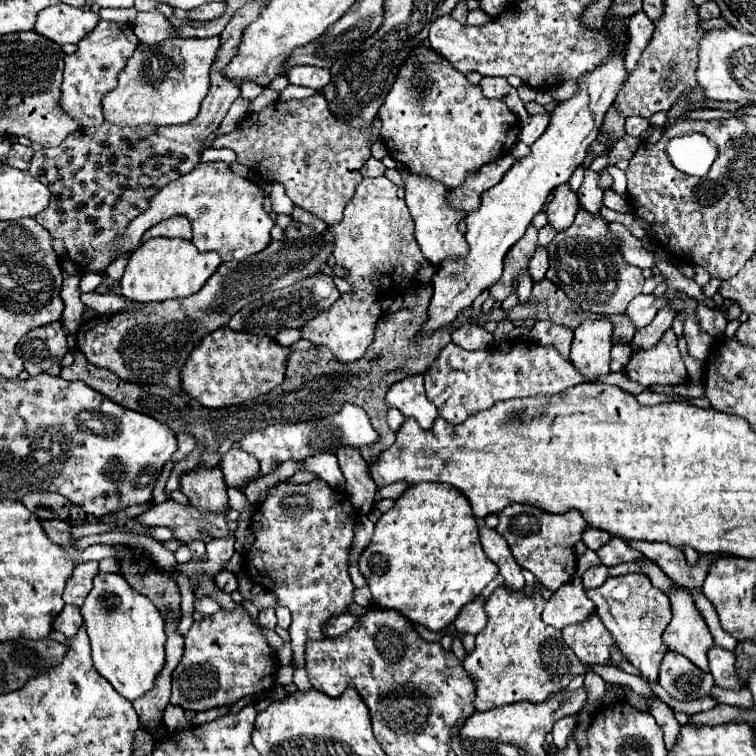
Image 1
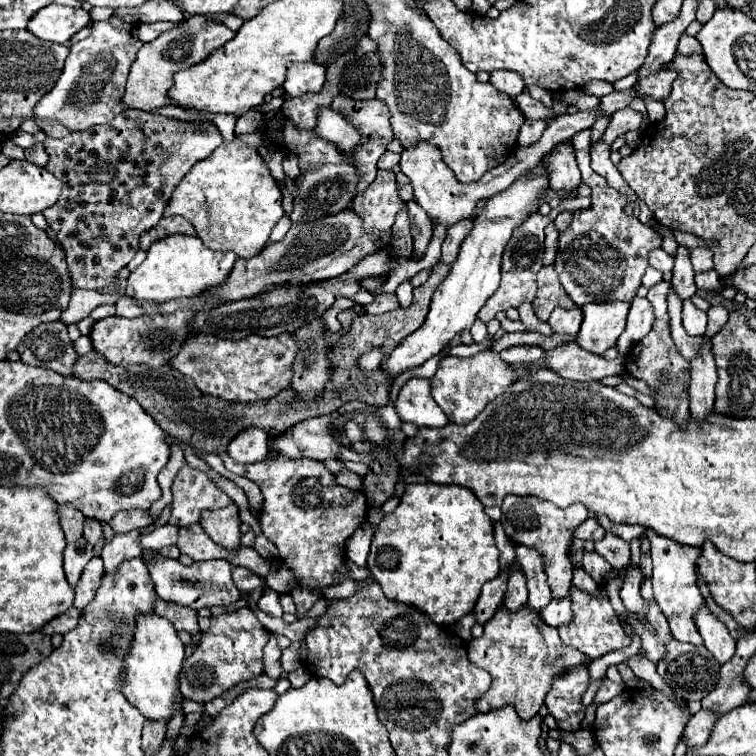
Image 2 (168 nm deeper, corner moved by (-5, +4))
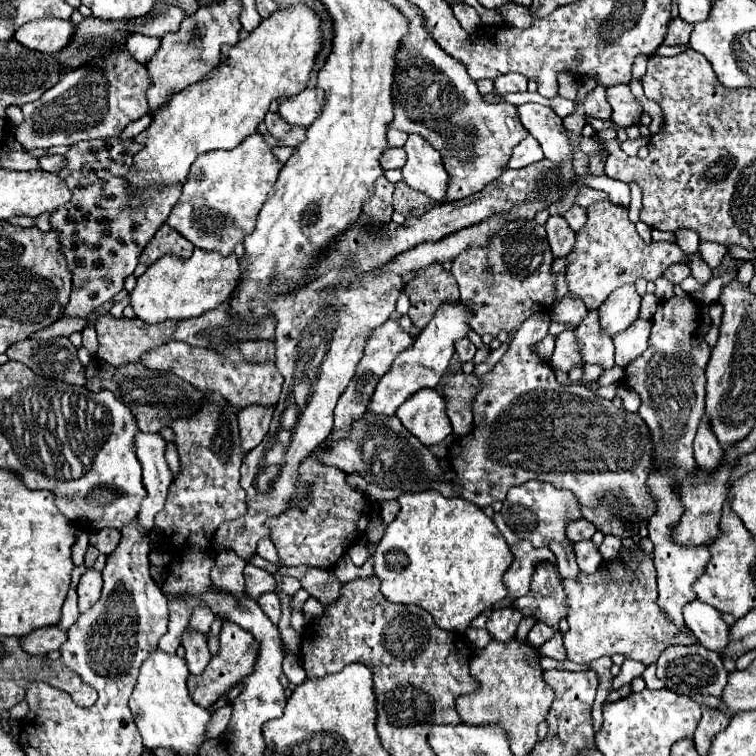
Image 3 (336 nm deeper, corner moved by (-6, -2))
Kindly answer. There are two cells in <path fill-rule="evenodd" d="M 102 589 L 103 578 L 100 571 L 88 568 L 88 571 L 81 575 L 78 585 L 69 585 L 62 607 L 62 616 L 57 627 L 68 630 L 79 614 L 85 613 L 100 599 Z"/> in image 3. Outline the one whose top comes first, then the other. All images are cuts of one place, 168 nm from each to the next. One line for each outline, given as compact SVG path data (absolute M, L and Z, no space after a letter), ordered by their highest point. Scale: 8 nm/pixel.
M88 568L88 571L81 575L77 585L77 607L79 614L85 613L98 599L103 589L103 578L100 571Z
M70 584L67 591L67 597L62 607L62 616L60 622L57 623L57 627L59 629L68 630L78 617L77 585Z

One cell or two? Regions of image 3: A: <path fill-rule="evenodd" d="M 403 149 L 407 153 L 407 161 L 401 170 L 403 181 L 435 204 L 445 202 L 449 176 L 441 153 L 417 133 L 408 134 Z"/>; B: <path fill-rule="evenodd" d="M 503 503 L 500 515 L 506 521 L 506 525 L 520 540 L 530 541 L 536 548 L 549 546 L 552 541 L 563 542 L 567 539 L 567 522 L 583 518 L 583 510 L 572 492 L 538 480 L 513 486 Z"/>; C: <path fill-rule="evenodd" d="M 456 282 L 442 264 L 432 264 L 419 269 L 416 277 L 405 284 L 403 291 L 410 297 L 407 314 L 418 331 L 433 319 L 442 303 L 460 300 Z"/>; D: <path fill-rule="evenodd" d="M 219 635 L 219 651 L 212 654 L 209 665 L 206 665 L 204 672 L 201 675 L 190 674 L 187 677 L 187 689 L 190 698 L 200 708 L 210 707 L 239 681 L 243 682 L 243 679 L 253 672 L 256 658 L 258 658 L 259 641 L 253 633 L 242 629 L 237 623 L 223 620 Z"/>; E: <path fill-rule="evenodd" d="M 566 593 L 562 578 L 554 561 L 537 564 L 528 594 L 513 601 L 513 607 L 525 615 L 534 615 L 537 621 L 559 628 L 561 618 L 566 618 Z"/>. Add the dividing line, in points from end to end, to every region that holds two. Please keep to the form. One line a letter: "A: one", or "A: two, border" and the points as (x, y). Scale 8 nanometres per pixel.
A: one
B: one
C: one
D: one
E: one

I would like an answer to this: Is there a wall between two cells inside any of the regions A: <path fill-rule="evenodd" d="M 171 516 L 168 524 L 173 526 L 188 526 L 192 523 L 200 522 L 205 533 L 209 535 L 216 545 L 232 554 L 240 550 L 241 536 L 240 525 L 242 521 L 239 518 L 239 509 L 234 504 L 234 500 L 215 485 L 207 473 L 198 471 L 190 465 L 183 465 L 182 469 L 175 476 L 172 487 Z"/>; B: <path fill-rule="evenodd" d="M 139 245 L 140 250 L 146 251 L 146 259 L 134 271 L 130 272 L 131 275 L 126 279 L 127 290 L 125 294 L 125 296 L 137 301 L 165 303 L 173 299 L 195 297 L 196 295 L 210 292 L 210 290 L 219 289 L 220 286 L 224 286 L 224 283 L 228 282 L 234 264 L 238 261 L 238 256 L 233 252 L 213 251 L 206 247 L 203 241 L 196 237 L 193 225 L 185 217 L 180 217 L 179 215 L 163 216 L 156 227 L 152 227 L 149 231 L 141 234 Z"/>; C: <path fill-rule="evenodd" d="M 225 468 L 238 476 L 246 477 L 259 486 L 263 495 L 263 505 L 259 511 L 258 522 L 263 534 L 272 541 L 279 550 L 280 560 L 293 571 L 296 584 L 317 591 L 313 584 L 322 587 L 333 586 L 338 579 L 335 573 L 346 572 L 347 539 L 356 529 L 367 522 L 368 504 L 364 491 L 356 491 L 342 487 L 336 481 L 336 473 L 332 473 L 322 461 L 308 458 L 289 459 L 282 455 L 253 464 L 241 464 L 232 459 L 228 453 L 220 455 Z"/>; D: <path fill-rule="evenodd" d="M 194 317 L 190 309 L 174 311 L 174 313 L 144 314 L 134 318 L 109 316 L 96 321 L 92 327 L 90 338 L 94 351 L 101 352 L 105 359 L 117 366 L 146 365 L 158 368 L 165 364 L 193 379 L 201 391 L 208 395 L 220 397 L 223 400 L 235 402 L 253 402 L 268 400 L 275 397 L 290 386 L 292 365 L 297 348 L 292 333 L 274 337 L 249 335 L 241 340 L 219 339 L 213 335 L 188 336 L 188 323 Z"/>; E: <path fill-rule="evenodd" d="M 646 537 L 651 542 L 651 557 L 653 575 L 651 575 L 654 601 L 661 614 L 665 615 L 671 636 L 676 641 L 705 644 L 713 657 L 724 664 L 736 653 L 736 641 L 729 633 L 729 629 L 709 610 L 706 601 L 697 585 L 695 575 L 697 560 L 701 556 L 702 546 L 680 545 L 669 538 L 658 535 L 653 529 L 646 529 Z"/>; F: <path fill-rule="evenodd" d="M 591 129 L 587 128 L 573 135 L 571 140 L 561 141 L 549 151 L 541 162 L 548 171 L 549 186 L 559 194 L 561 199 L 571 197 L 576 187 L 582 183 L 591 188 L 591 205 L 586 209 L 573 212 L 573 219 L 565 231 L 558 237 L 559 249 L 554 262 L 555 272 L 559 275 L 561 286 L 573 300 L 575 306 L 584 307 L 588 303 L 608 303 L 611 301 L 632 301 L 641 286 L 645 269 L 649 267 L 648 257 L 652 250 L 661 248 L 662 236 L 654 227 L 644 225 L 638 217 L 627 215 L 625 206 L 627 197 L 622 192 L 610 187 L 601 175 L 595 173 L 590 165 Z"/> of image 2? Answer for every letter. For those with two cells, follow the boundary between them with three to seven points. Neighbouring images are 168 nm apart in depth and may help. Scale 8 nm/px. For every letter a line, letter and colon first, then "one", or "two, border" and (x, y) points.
A: two, border (233, 504), (219, 509), (207, 509), (200, 516), (200, 521)
B: two, border (195, 236), (179, 233), (168, 235), (157, 240), (146, 251)
C: one
D: two, border (188, 336), (180, 344), (179, 349), (168, 361), (168, 364)
E: two, border (704, 604), (702, 603), (693, 615), (694, 625), (703, 643)
F: two, border (570, 140), (575, 161), (582, 181)

